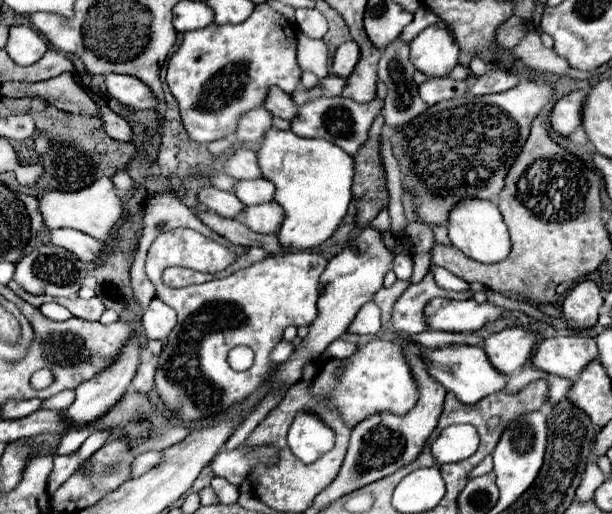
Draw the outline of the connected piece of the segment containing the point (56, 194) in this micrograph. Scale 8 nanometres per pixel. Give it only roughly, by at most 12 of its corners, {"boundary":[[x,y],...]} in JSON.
{"boundary":[[111,178],[79,192],[47,190],[49,228],[109,240],[125,216]]}

